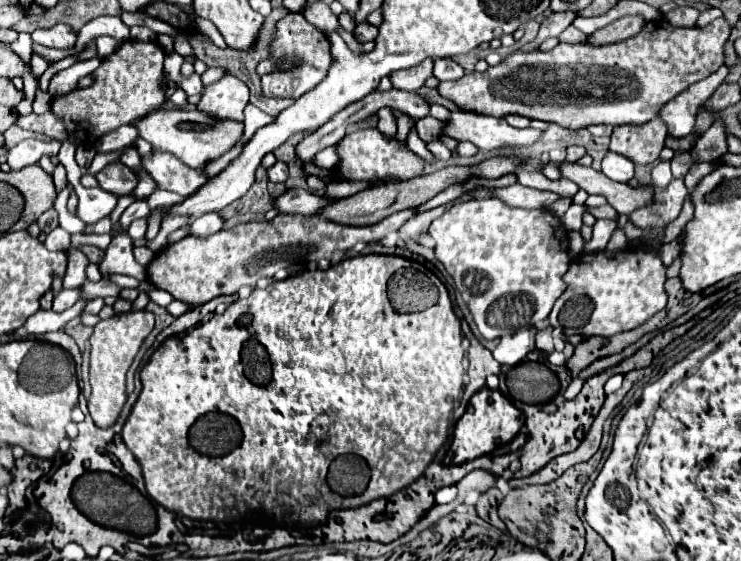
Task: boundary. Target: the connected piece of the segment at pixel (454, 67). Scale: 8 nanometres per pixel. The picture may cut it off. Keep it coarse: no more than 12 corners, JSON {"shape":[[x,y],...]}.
{"shape":[[452,58],[434,60],[438,80],[460,80],[464,70]]}

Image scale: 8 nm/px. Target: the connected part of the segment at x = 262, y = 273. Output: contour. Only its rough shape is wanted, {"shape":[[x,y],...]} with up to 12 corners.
{"shape":[[278,214],[186,236],[146,276],[190,308],[396,232]]}

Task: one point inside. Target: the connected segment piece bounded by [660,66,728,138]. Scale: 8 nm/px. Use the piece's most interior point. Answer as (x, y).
(680, 113)

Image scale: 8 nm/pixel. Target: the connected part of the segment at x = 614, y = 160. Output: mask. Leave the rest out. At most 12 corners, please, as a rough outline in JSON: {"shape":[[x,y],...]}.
{"shape":[[608,152],[602,172],[614,182],[634,178],[634,164]]}

